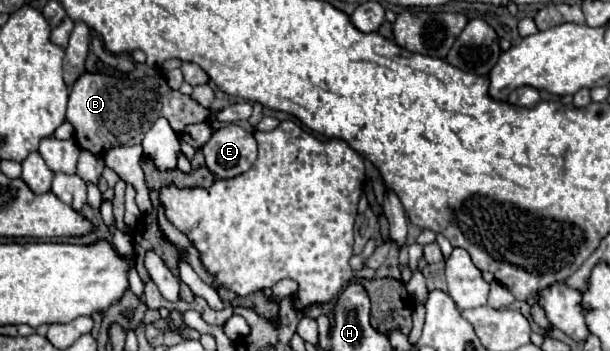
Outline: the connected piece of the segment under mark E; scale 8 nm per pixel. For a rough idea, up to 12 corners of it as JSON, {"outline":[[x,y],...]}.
{"outline":[[228,124],[204,144],[208,170],[234,178],[254,164],[258,144]]}

